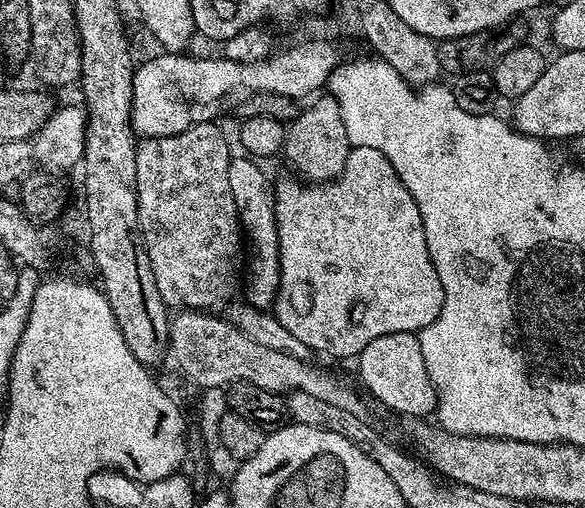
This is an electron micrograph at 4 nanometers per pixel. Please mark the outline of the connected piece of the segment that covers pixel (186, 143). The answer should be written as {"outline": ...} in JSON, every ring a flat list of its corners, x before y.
{"outline":[[195,123,179,135,147,137,138,144,137,218,159,295,170,310,213,311,224,301,232,302,233,292,238,292,237,260,243,257,243,230,227,180,230,156,225,133,217,123]]}

